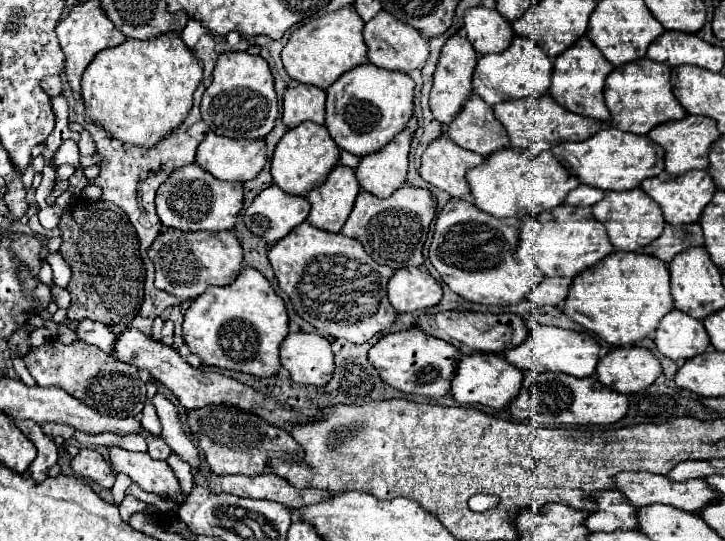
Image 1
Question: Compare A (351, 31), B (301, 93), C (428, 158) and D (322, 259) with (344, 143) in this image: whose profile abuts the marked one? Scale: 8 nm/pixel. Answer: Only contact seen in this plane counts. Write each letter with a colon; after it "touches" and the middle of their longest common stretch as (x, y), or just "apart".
A: touches (345, 72)
B: touches (324, 107)
C: apart
D: apart

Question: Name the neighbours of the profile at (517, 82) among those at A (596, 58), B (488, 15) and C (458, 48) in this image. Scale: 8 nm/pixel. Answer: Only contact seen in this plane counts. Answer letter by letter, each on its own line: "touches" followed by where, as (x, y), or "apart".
A: touches (551, 76)
B: touches (499, 52)
C: touches (473, 73)

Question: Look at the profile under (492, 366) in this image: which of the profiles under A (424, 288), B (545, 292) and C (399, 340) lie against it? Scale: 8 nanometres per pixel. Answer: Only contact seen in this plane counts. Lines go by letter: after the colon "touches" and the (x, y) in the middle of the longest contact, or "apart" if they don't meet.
A: apart
B: apart
C: touches (455, 372)

